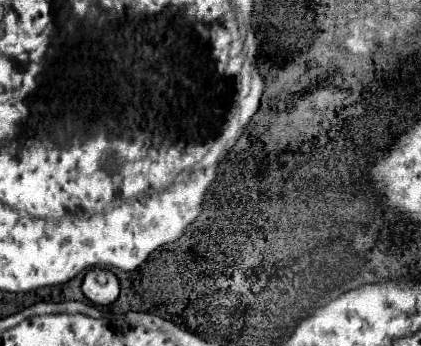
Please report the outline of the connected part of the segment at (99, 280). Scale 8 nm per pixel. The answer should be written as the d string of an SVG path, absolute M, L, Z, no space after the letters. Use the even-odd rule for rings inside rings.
M91 269L83 279L81 291L97 305L111 305L119 297L119 281L107 269Z

